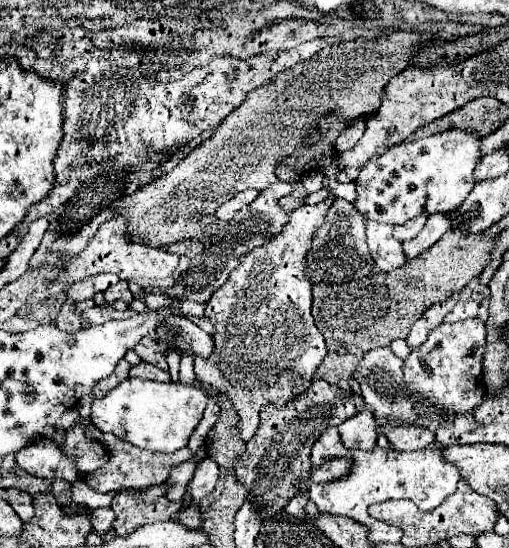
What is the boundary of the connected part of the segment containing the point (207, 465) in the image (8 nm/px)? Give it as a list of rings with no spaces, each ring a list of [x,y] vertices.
[[[203,458],[199,464],[197,464],[197,470],[195,470],[195,476],[193,480],[189,482],[187,490],[191,492],[193,496],[193,502],[201,502],[205,496],[209,496],[213,490],[215,490],[215,484],[217,484],[217,464],[211,460],[211,458]]]

